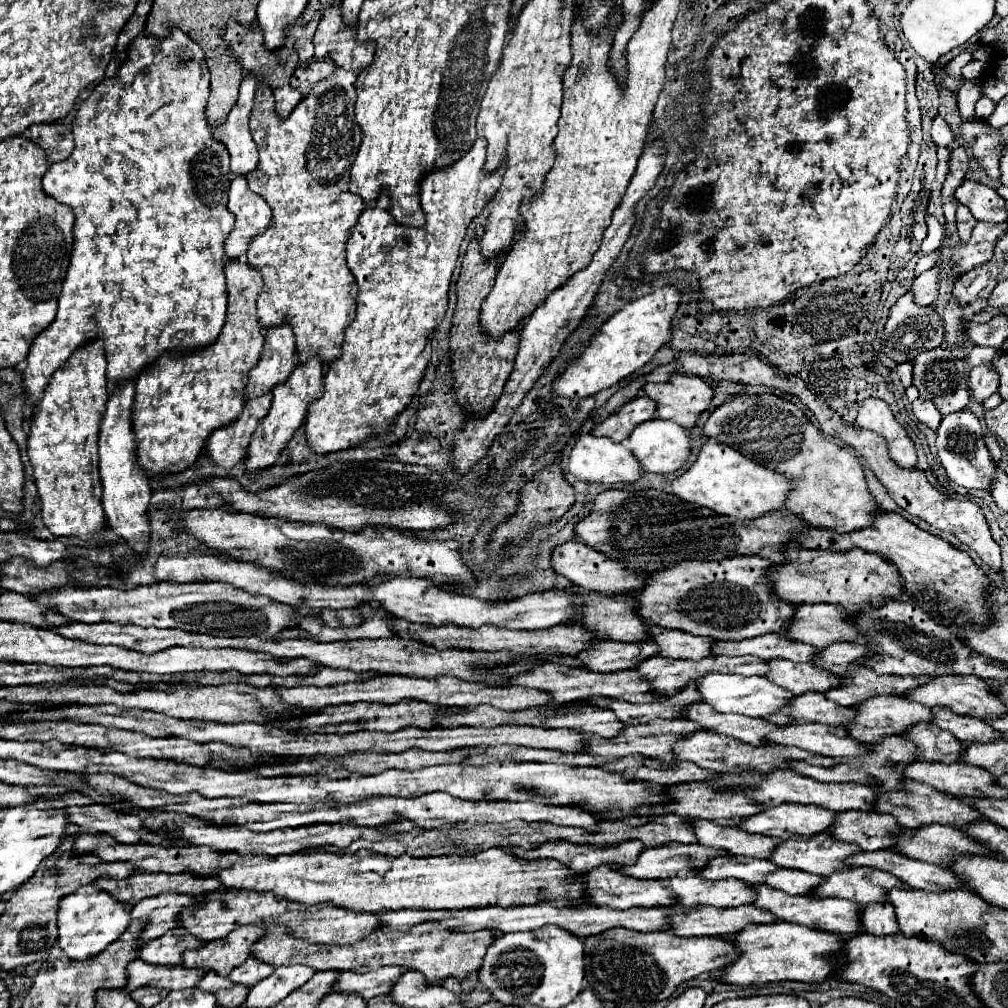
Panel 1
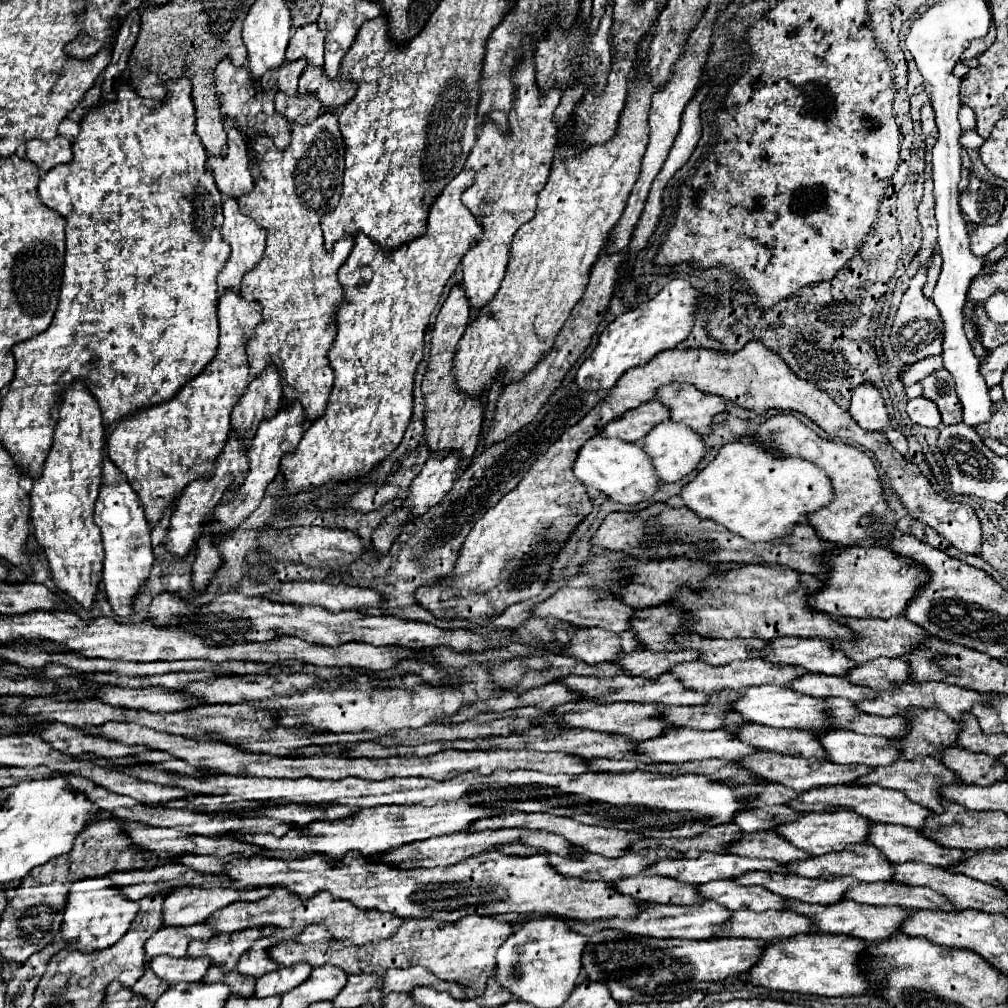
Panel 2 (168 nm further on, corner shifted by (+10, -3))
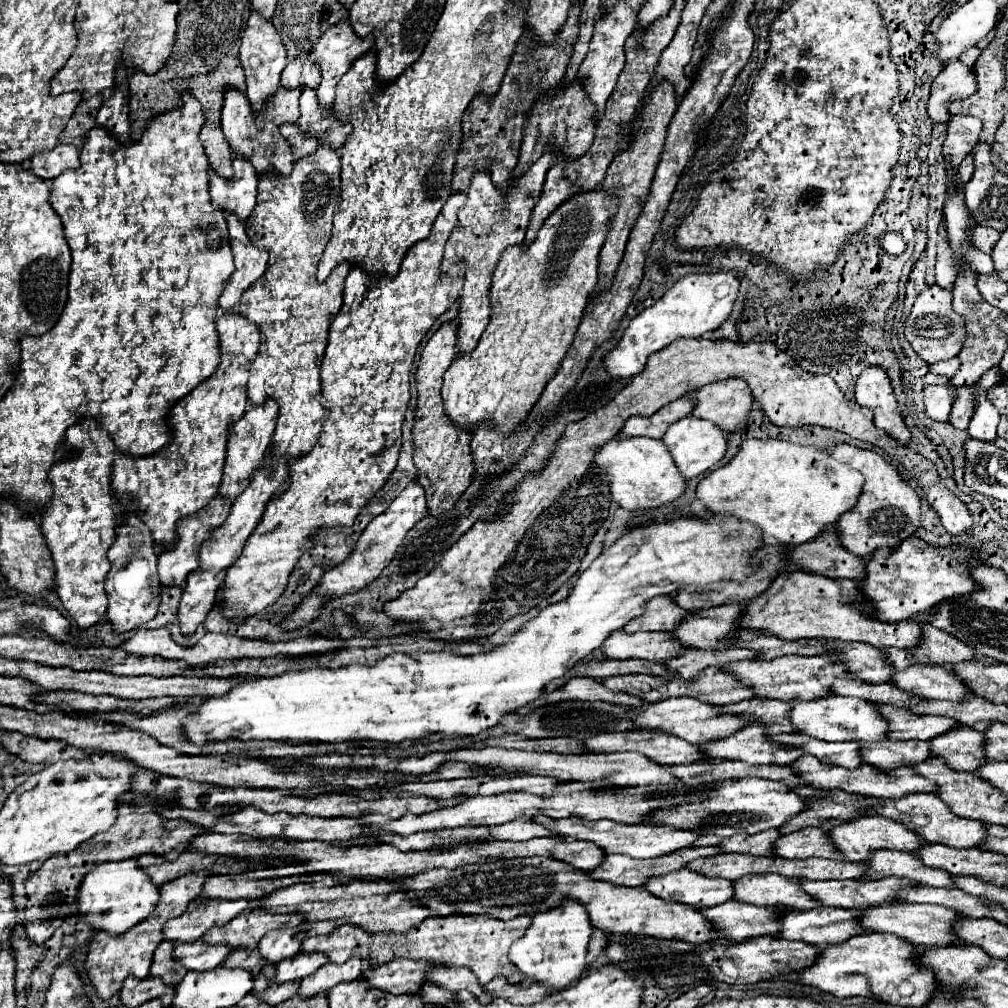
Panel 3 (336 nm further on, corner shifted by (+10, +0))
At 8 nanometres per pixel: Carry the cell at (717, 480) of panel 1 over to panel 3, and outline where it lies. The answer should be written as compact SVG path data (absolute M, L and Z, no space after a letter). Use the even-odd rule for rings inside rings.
M746 439L728 465L712 471L698 483L696 497L710 513L752 521L766 537L800 545L816 539L858 503L862 481L862 473L842 465L828 451L776 439Z

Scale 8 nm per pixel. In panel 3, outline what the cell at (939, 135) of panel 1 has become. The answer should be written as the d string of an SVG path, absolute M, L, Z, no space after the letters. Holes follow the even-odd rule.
M950 61L950 65L946 65L932 83L932 95L928 101L930 119L946 123L950 119L950 103L974 95L976 89L978 87L974 79L974 69L960 61Z

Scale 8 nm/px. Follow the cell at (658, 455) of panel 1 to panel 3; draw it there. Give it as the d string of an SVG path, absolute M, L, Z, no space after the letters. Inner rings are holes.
M692 415L672 423L670 429L666 431L666 435L662 437L662 441L670 449L680 473L686 479L692 479L696 475L706 473L708 469L712 469L724 457L724 453L728 449L728 433L726 431L722 431L718 425L714 425L706 419L698 419L698 417L692 417Z

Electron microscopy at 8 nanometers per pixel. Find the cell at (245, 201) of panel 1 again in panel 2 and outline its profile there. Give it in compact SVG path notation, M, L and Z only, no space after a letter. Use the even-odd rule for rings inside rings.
M228 198L224 202L224 224L222 234L224 240L230 244L230 258L226 260L224 268L218 274L218 288L238 288L242 276L256 266L256 262L264 254L266 246L266 232L264 228L258 228L250 216L246 216L234 198Z

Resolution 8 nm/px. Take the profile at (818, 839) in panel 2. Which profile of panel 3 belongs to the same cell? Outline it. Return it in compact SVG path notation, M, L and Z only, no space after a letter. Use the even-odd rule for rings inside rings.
M882 815L858 817L854 821L836 825L834 829L830 829L830 839L840 849L844 859L848 859L848 861L866 861L874 849L896 849L896 851L914 853L916 849L920 849L922 845L928 843L922 835L906 829L906 825L900 825L898 821L886 819Z

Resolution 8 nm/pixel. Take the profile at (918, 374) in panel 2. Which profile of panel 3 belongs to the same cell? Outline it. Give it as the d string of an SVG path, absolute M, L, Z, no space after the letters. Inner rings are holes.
M952 357L952 359L948 359L948 361L940 361L940 363L930 365L930 371L932 371L932 373L940 373L940 375L946 375L946 377L952 377L958 369L960 369L958 357Z

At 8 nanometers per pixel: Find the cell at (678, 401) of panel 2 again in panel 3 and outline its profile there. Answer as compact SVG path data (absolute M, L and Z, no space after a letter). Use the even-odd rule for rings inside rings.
M742 379L716 381L688 397L696 399L696 407L692 411L694 417L708 419L728 433L738 431L746 425L748 413L752 411L754 403L750 387Z

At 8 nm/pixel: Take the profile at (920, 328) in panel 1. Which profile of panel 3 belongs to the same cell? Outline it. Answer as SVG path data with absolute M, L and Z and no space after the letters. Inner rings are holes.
M934 285L916 297L916 303L906 319L906 339L912 343L912 349L930 365L952 359L960 353L962 341L966 341L966 327L962 317L958 317L958 313L952 309L952 291Z

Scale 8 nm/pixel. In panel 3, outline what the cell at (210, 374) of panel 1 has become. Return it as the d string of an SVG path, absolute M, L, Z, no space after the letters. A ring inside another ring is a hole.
M224 313L216 323L216 331L222 361L210 379L200 383L174 405L168 419L172 427L172 443L154 455L138 459L118 453L114 461L112 491L122 505L122 513L132 513L136 509L158 545L172 545L174 523L200 511L218 495L232 425L242 419L248 409L246 381L250 365L258 355L258 327L248 323L242 315Z

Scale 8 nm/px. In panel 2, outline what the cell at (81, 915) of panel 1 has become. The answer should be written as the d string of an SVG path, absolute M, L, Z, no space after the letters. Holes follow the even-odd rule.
M102 888L102 890L90 890L90 892L70 892L64 908L64 920L62 920L62 940L66 946L80 950L84 954L110 948L116 944L126 932L130 922L134 920L138 912L138 902L132 902L124 896L120 896L114 888Z

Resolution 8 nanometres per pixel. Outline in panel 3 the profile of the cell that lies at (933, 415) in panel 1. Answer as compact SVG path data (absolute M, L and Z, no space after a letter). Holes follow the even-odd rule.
M928 385L924 389L926 415L936 421L948 421L956 391L950 385Z

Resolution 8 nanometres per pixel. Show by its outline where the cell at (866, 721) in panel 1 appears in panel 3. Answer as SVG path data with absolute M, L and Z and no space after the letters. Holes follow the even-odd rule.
M964 725L934 737L930 743L934 757L944 757L948 767L956 771L974 773L974 769L986 761L986 755L982 753L982 733Z

